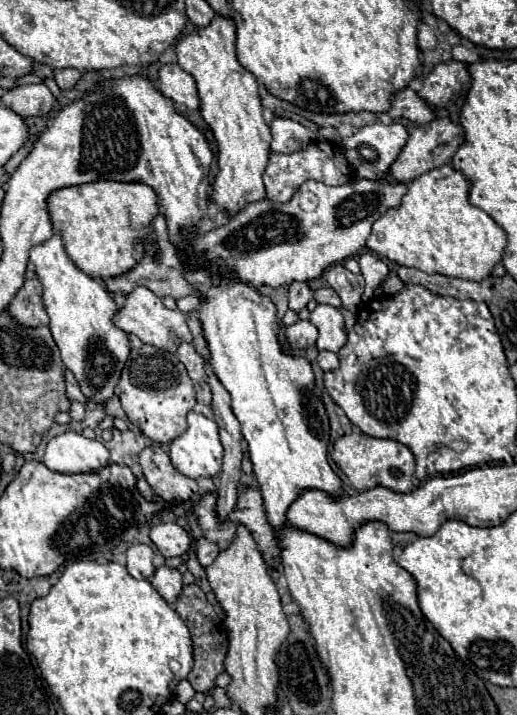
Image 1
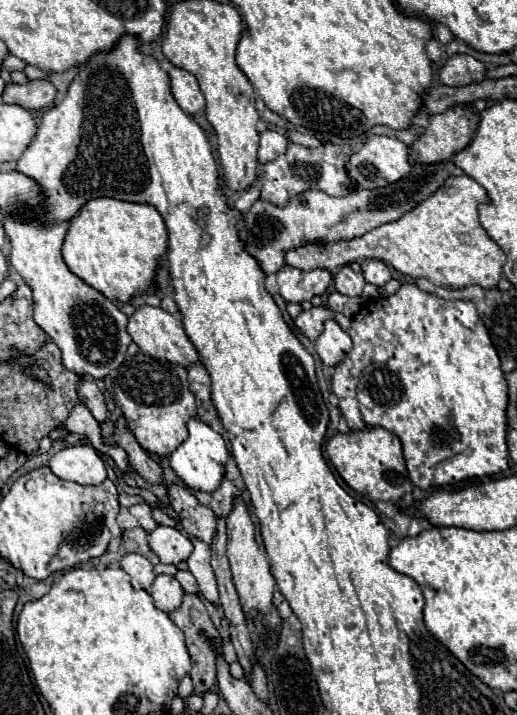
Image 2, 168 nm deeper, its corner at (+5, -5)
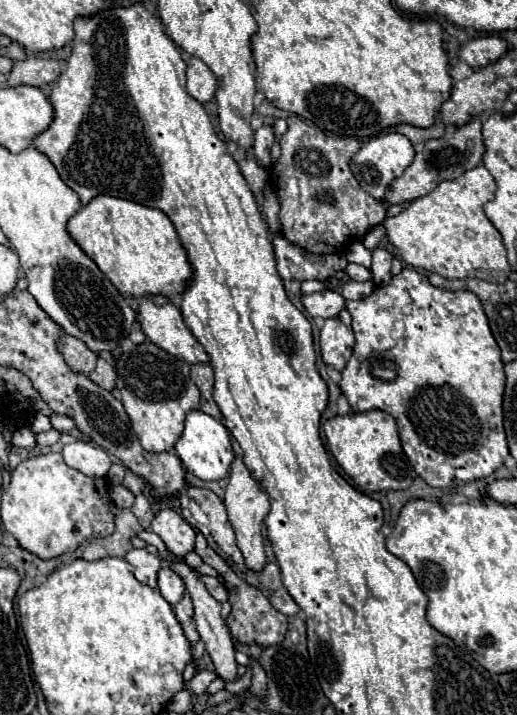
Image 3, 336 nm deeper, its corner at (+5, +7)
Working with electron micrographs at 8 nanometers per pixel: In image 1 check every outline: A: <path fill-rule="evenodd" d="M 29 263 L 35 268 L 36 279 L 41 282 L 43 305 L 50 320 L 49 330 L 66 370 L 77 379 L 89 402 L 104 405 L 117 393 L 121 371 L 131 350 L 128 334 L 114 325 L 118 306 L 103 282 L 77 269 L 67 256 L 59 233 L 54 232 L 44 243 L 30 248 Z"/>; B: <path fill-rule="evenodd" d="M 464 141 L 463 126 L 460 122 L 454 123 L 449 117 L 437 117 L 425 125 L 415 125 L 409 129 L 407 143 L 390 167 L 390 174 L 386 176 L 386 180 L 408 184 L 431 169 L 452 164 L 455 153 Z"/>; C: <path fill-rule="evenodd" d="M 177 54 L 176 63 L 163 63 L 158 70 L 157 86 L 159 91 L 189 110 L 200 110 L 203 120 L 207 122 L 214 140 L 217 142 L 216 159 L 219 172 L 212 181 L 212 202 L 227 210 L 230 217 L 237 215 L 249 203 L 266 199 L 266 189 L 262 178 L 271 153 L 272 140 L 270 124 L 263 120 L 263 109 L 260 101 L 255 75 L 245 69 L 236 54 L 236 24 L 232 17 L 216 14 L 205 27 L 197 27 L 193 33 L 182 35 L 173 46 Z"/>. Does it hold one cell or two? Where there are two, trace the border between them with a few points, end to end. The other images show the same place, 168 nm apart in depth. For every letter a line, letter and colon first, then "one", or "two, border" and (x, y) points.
A: one
B: one
C: two, border (176, 63), (193, 77), (200, 109)

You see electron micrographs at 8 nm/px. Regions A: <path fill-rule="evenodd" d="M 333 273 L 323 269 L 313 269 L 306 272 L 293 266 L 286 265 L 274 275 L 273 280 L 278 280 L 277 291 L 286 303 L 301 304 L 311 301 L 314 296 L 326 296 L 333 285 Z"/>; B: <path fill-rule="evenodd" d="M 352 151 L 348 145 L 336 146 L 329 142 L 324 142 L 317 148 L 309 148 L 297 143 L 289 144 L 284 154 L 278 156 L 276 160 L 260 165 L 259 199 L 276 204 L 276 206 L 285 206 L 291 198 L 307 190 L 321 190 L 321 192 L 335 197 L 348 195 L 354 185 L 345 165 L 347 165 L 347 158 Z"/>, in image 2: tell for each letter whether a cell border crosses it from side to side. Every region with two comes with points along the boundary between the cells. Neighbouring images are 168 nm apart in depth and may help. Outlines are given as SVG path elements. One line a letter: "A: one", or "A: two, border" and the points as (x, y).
A: one
B: one

